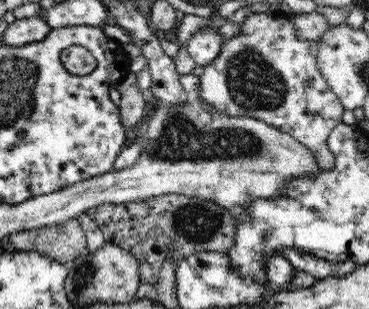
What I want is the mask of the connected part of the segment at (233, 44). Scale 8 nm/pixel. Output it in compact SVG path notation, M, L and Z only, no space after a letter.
M252 11L241 22L238 32L221 44L218 56L203 68L198 79L197 94L193 97L224 116L255 118L290 134L303 145L314 149L318 163L324 170L330 170L335 165L335 156L329 151L327 140L330 131L341 123L344 108L318 69L318 50L320 41L300 37L292 20Z

